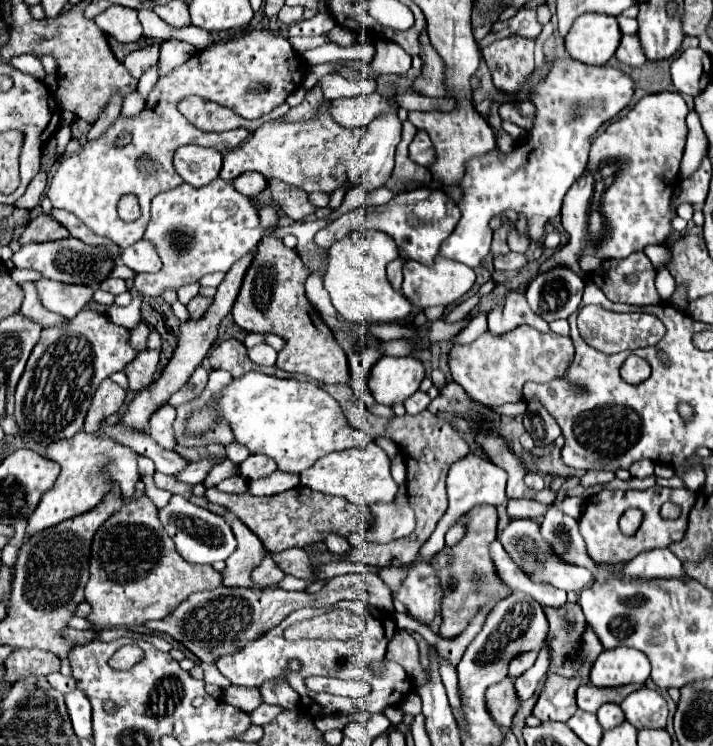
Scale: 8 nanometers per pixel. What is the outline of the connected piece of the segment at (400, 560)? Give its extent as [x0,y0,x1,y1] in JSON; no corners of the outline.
[309,384,469,566]

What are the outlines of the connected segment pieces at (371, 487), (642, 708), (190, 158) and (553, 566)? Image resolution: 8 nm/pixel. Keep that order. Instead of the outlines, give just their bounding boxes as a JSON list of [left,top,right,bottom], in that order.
[[301,442,397,506],[621,688,667,730],[175,146,221,188],[499,520,593,592]]

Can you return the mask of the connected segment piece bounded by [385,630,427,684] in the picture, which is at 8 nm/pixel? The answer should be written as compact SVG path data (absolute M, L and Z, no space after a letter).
M397 630L393 640L387 646L387 660L399 662L407 674L413 678L415 684L423 684L427 680L427 670L421 668L419 664L419 650L417 650L417 642L413 640L413 636L405 630Z

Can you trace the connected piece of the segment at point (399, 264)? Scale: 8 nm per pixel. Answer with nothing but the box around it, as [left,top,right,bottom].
[387,258,405,290]

